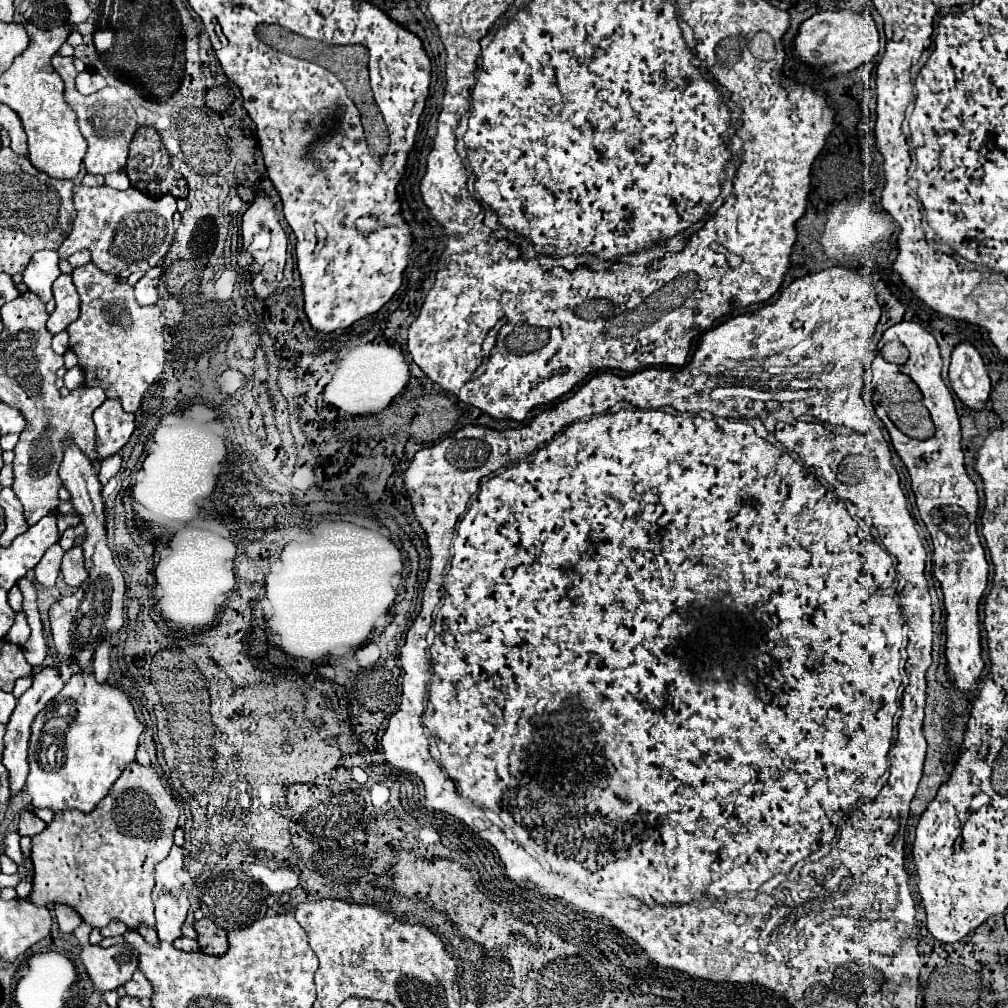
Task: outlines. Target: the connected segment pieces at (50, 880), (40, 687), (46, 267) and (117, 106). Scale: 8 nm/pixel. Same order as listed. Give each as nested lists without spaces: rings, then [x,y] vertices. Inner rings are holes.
[[[130,763],[116,779],[104,801],[92,813],[56,813],[54,821],[48,823],[42,833],[32,837],[30,859],[34,865],[34,879],[32,891],[28,895],[30,901],[38,907],[46,907],[48,903],[68,905],[78,911],[84,923],[98,929],[106,927],[110,921],[122,921],[128,929],[138,929],[142,923],[154,929],[154,865],[162,861],[170,851],[170,839],[178,825],[180,805],[182,803],[176,801],[176,797],[172,799],[172,795],[168,795],[168,785],[162,785],[160,775],[152,767]]]
[[[44,669],[40,673],[34,675],[34,683],[32,687],[18,699],[18,705],[6,725],[6,735],[4,735],[4,765],[8,765],[8,771],[10,771],[10,787],[12,787],[12,795],[16,795],[24,783],[26,783],[26,777],[28,777],[28,761],[26,761],[26,751],[28,751],[28,739],[30,739],[30,725],[34,721],[34,717],[62,691],[64,683],[60,681],[60,675],[58,671],[54,669]]]
[[[36,251],[22,273],[22,283],[44,303],[52,299],[52,283],[60,277],[56,251]]]
[[[56,53],[52,57],[52,67],[58,71],[58,75],[64,79],[64,99],[70,105],[70,109],[78,117],[78,127],[88,141],[88,153],[84,157],[84,165],[88,173],[94,175],[106,175],[110,171],[122,171],[128,159],[128,147],[130,141],[134,139],[134,133],[138,129],[136,121],[136,111],[130,105],[128,99],[124,99],[116,87],[104,87],[92,95],[82,95],[74,87],[74,77],[76,77],[76,67],[72,63],[72,57],[62,57]]]

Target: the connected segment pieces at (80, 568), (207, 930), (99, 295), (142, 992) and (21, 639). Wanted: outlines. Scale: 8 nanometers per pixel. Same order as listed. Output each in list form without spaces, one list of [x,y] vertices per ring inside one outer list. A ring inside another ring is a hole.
[[[74,545],[62,557],[62,577],[70,587],[80,587],[80,583],[88,577],[84,571],[84,557],[82,547]]]
[[[200,919],[194,923],[196,929],[196,941],[200,945],[200,951],[208,953],[208,955],[224,955],[224,951],[228,949],[228,941],[226,941],[226,931],[220,929],[218,925],[214,925],[210,919]]]
[[[88,263],[76,267],[72,273],[74,285],[80,295],[80,317],[68,325],[70,343],[68,349],[76,353],[78,365],[86,375],[84,385],[92,387],[92,381],[106,391],[108,399],[120,399],[124,411],[134,413],[140,407],[144,391],[164,367],[164,317],[158,305],[138,305],[132,286],[116,283],[114,275],[100,271]]]
[[[134,971],[132,979],[124,985],[126,995],[136,997],[136,999],[144,999],[152,995],[152,985],[148,985],[148,979],[144,979],[144,975],[140,971]]]
[[[24,611],[16,613],[16,621],[12,625],[12,629],[8,631],[8,635],[4,637],[8,643],[16,643],[16,645],[24,645],[26,639],[30,637],[30,627],[28,627],[28,619]]]

